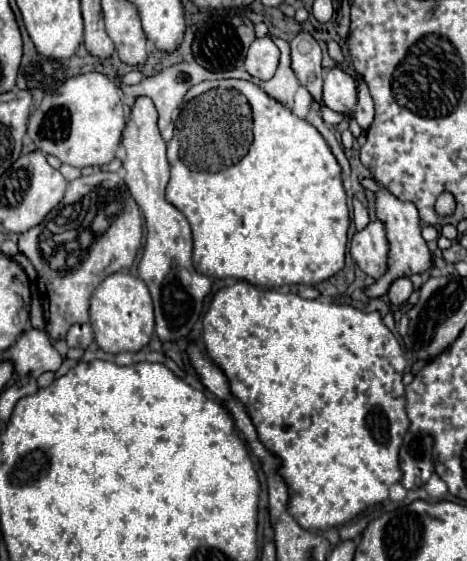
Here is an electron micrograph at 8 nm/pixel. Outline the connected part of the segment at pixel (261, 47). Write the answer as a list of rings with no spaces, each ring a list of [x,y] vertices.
[[[262,37],[250,45],[244,65],[252,77],[266,81],[272,79],[278,67],[278,59],[280,59],[280,51],[274,45],[274,41],[270,37]]]

